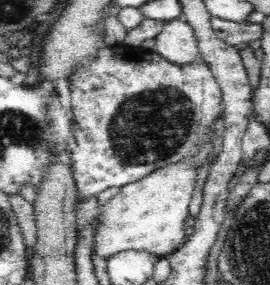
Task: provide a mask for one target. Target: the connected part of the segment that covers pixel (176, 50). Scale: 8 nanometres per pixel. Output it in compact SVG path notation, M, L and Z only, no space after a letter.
M181 18L175 19L166 21L156 36L154 52L174 64L190 64L201 56L195 33Z

